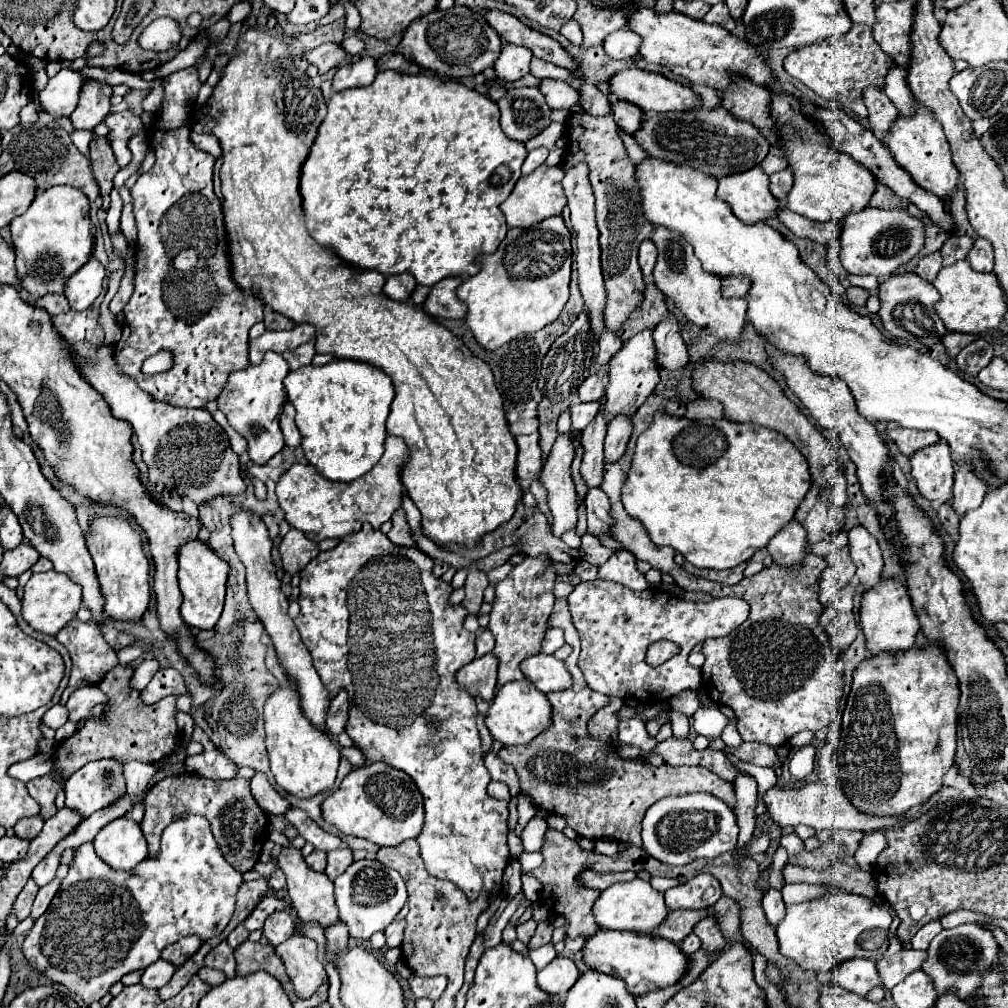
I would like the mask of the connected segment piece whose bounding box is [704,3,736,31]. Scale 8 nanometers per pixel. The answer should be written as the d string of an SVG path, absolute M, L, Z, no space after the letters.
M726 3L712 5L712 9L706 13L704 21L706 21L706 23L716 23L716 25L728 29L728 31L734 31L734 27L736 27L736 21L730 17Z

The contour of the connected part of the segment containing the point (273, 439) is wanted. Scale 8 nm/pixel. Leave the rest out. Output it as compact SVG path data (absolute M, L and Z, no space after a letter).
M268 351L260 365L248 365L246 369L228 375L226 387L218 395L218 409L226 415L232 429L236 429L248 441L248 457L252 463L264 465L284 447L284 437L278 425L282 405L286 403L286 389L282 379L288 375L288 363L276 351Z

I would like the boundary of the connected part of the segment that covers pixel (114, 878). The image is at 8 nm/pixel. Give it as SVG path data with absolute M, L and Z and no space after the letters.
M188 815L172 821L162 831L158 855L146 857L134 871L114 871L96 855L92 843L82 843L74 849L74 861L70 863L66 879L60 883L58 895L34 923L24 939L22 951L32 969L68 987L90 1005L100 1001L126 973L146 969L158 961L160 953L178 939L200 935L206 941L222 933L232 919L236 893L242 883L242 875L226 863L212 837L210 823L202 815Z

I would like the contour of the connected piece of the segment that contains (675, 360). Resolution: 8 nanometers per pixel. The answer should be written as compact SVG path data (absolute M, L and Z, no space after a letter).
M668 315L668 319L656 327L652 337L656 345L658 367L674 371L688 363L688 349L678 333L678 321L674 319L674 315Z

